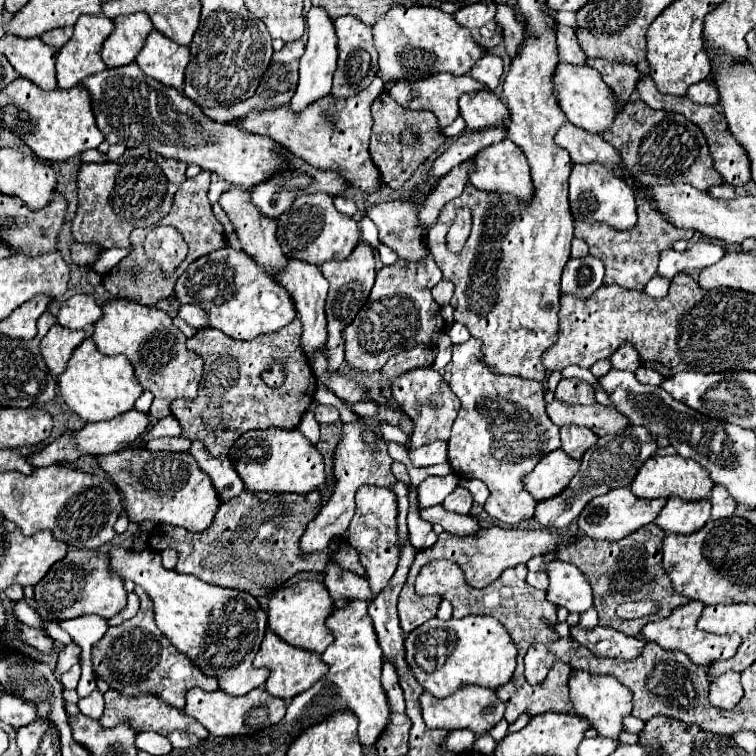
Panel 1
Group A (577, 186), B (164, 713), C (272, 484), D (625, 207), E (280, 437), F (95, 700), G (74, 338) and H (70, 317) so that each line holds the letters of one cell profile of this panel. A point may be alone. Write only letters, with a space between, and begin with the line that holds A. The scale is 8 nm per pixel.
A D
B
C E
F
G
H

